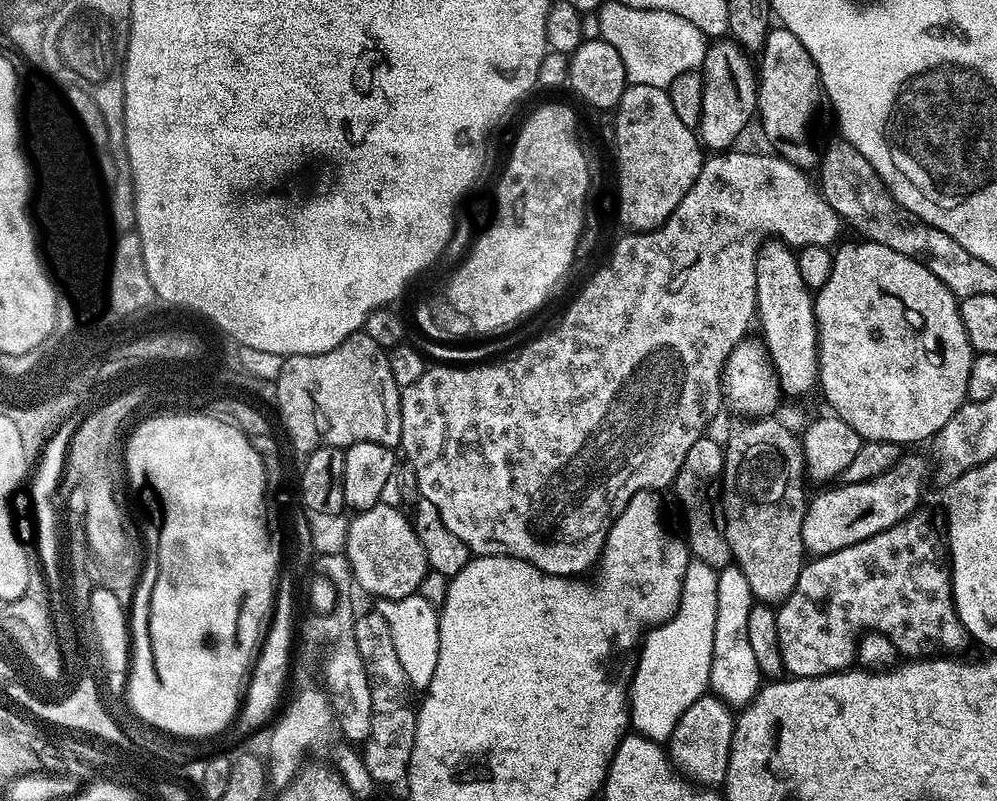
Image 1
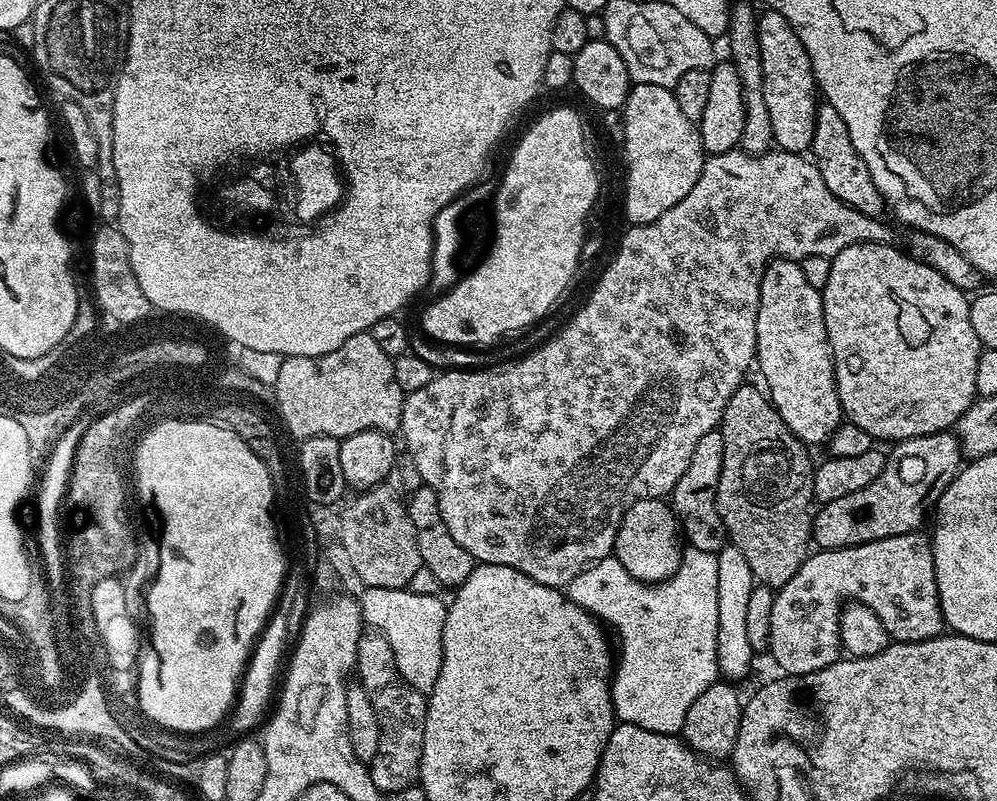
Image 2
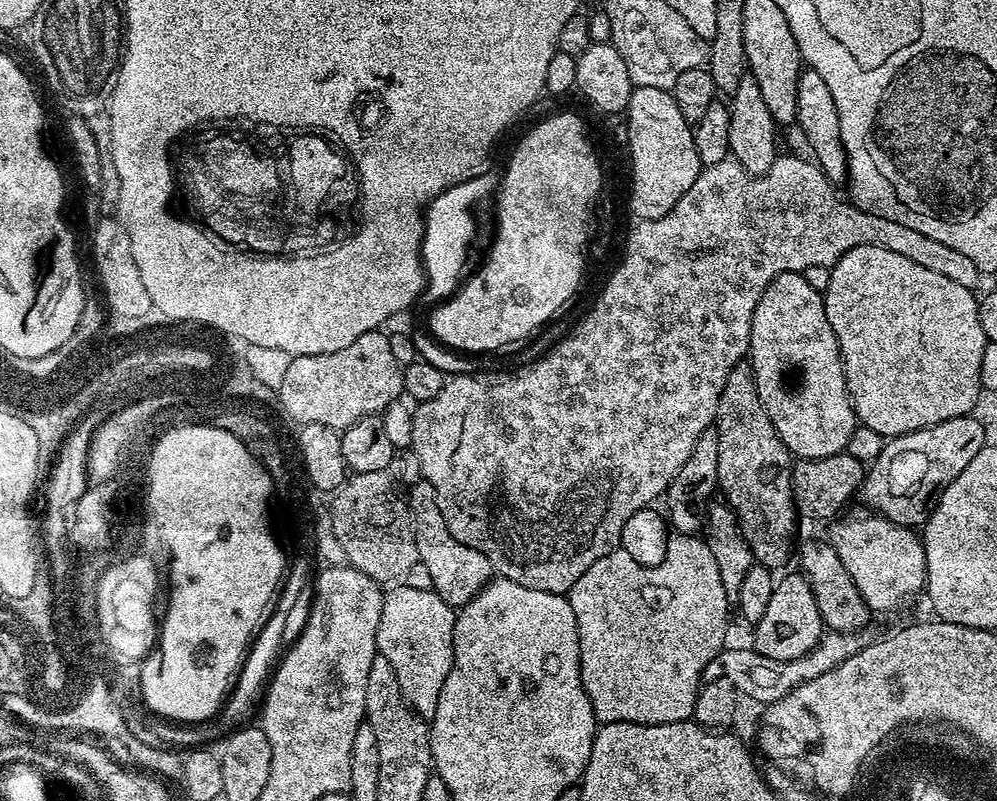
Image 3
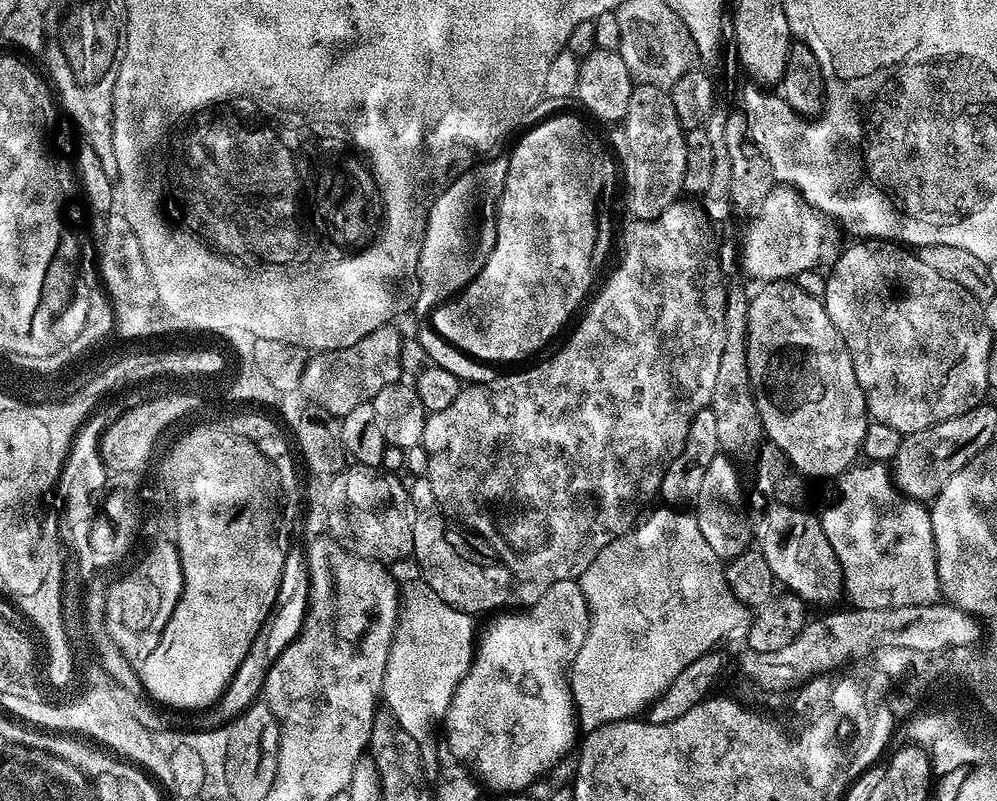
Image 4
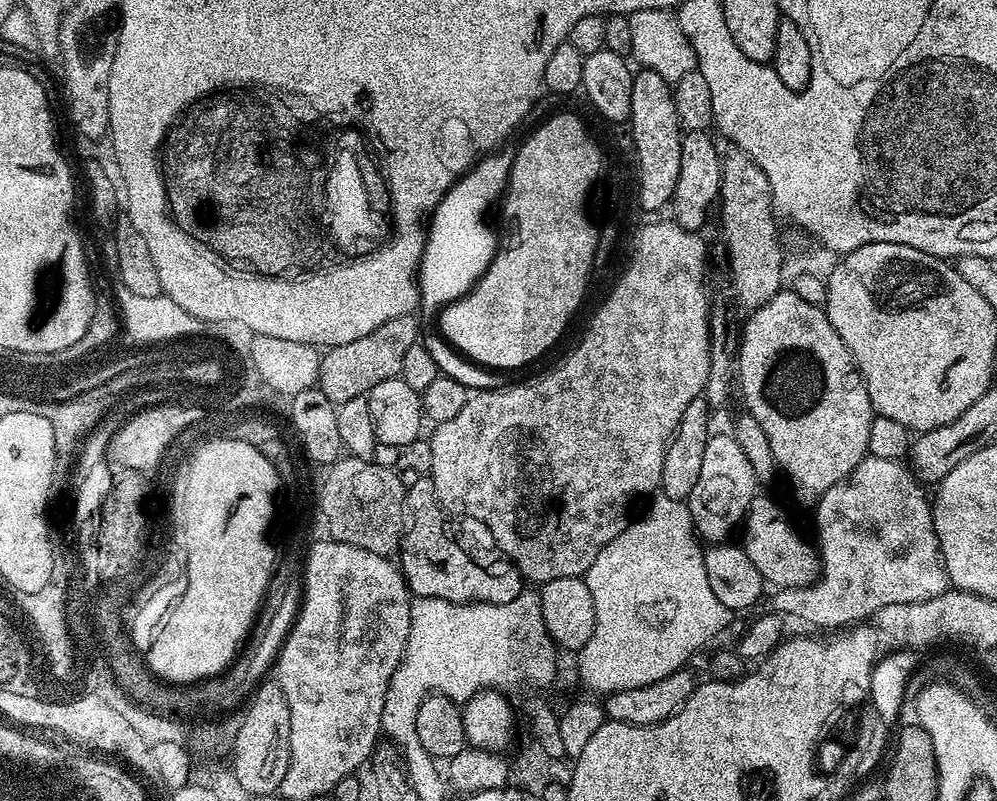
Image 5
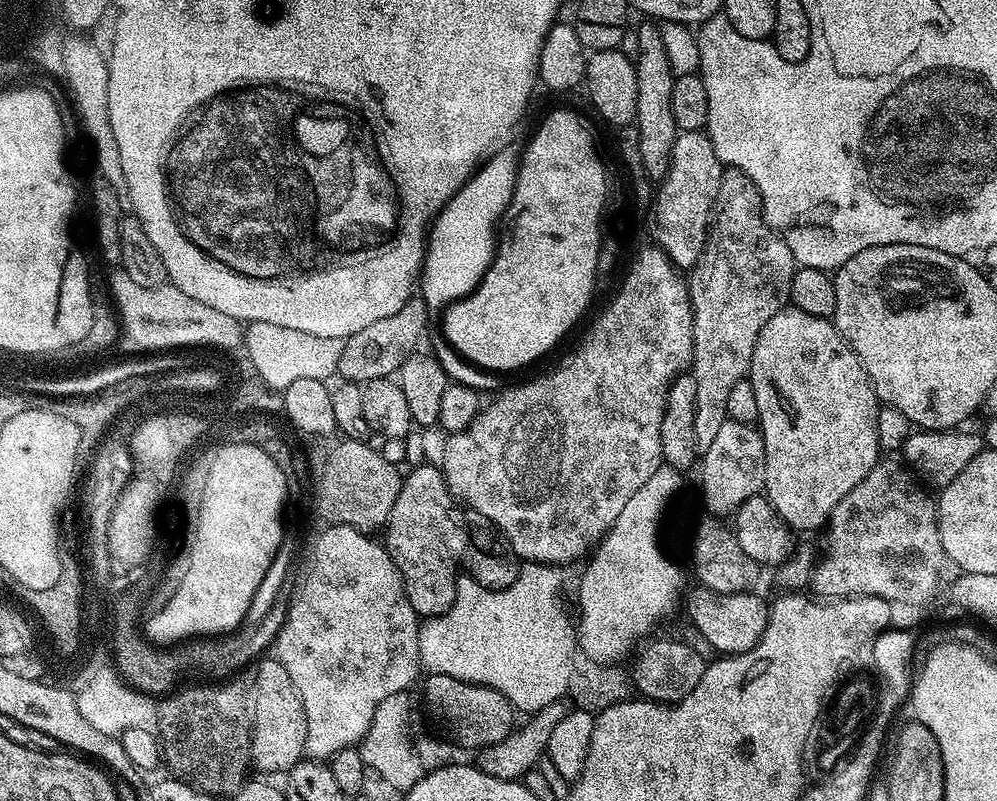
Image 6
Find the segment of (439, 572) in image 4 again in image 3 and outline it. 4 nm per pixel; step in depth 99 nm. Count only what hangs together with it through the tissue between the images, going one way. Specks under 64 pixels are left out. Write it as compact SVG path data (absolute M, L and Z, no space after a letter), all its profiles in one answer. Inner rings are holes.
M425 483L423 487L416 486L411 489L410 515L412 518L412 533L414 542L418 546L418 564L428 575L427 583L432 591L442 598L453 610L459 610L469 604L493 579L492 563L478 550L458 542L450 530L446 530L446 522L438 510L438 502L434 494L434 486Z

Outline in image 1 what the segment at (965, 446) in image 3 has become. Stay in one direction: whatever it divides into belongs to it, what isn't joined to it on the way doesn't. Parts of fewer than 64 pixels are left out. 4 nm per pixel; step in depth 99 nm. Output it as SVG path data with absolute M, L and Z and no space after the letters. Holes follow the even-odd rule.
M905 455L885 476L857 484L828 486L807 501L802 518L802 546L809 557L834 554L854 546L904 520L921 507L920 482L924 464L916 456Z

